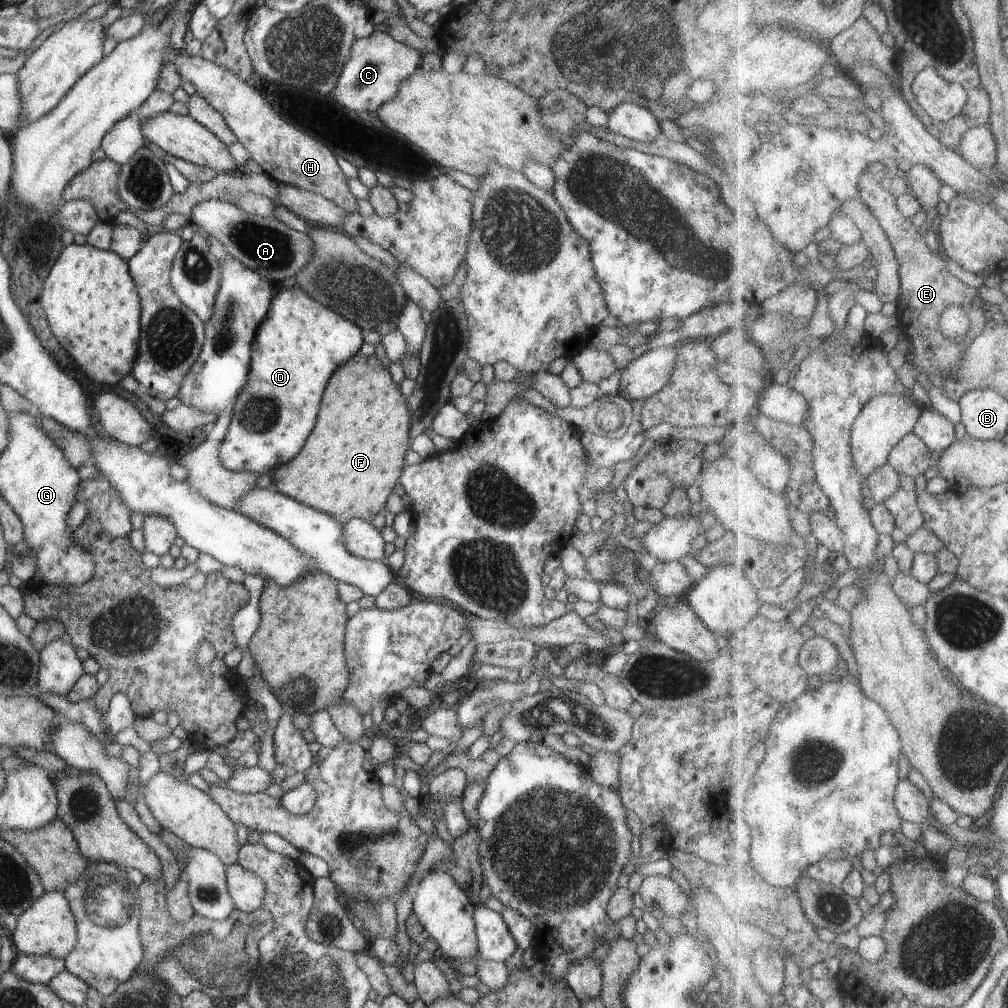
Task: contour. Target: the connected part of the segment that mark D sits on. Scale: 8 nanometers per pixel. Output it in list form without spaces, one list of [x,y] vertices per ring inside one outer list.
[[[297,286],[290,290],[277,287],[266,318],[258,327],[252,343],[246,386],[238,393],[231,408],[232,418],[220,444],[219,460],[222,466],[232,472],[261,475],[269,474],[277,466],[292,460],[302,450],[306,436],[310,436],[316,424],[322,392],[333,372],[346,364],[364,344],[363,331],[357,324],[352,324],[347,318],[316,302]]]

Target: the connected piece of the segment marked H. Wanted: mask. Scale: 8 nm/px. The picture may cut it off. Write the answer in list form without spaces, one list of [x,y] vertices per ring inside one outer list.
[[[174,48],[166,54],[166,64],[174,64],[178,76],[182,76],[183,81],[192,82],[196,93],[220,112],[237,140],[250,152],[252,160],[270,178],[324,196],[350,213],[356,212],[356,197],[348,188],[347,177],[338,166],[336,155],[322,142],[288,124],[262,97],[255,81],[247,83],[231,70],[204,60],[201,55],[188,56],[184,50],[175,53]]]

